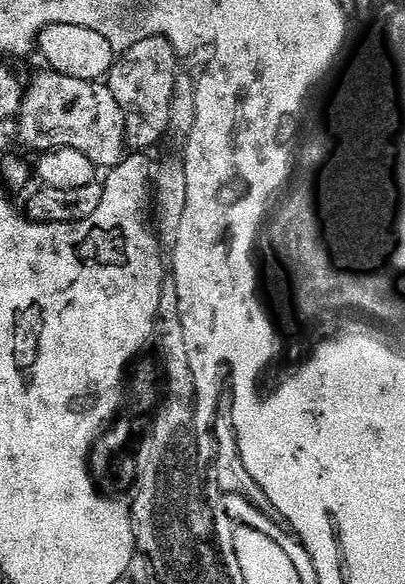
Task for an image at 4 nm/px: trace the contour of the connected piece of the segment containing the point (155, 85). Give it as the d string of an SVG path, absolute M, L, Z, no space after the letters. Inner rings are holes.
M150 37L148 40L142 40L140 43L133 45L121 58L115 63L115 66L108 75L108 85L114 94L114 98L123 104L129 102L139 102L139 116L131 119L131 134L129 135L129 143L138 150L148 150L155 147L165 136L164 130L168 130L171 123L171 105L168 105L168 92L165 92L163 82L175 83L178 78L176 72L177 53L169 48L167 43L160 37Z

